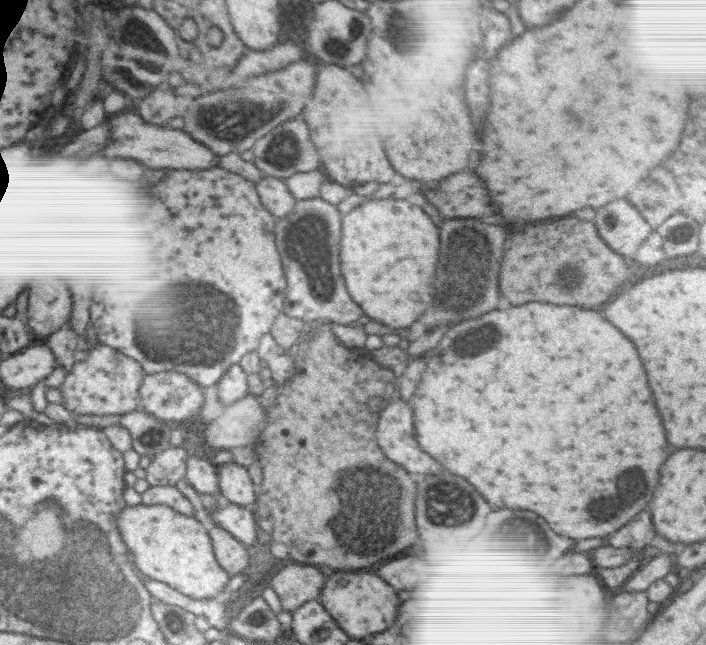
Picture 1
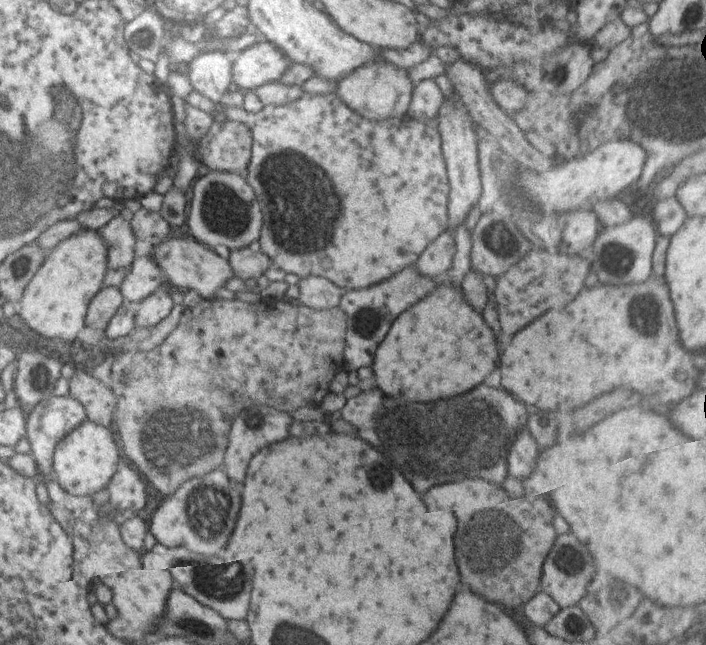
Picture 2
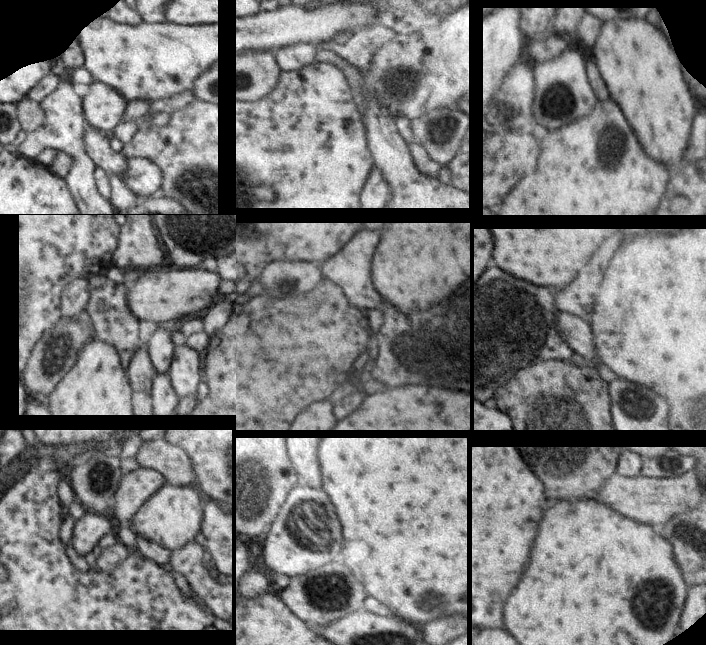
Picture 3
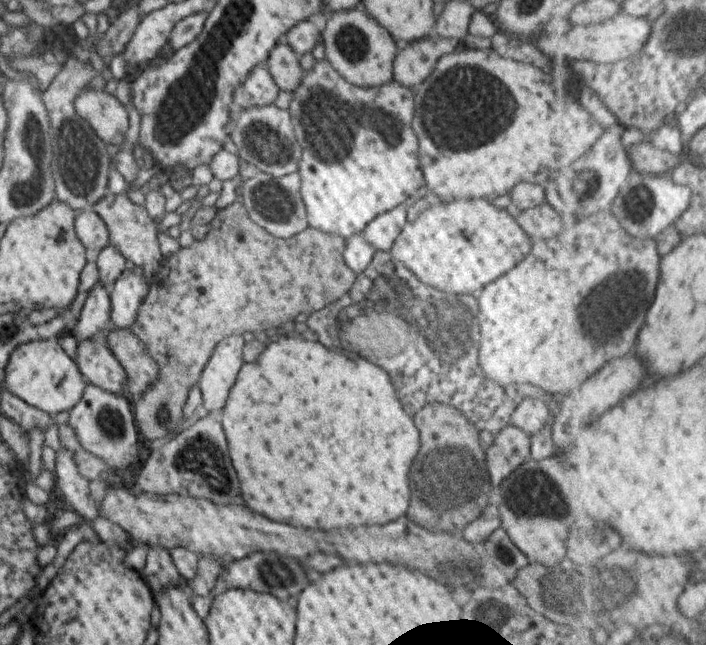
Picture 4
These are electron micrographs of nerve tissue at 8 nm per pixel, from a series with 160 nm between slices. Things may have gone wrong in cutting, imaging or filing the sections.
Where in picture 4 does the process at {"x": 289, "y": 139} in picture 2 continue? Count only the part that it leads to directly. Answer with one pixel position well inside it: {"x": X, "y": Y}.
{"x": 359, "y": 158}

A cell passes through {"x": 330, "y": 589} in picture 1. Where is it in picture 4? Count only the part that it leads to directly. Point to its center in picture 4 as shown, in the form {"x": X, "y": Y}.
{"x": 38, "y": 373}

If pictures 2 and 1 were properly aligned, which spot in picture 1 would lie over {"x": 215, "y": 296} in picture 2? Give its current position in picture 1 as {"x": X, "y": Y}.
{"x": 251, "y": 437}

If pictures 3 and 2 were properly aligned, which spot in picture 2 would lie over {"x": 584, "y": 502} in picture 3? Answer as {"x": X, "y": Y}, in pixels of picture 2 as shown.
{"x": 479, "y": 617}

